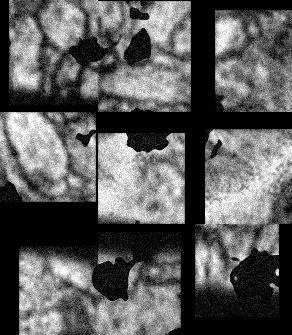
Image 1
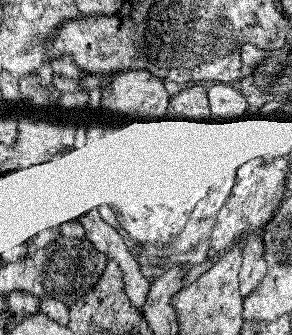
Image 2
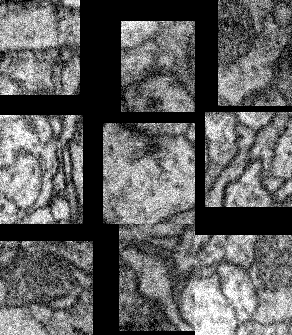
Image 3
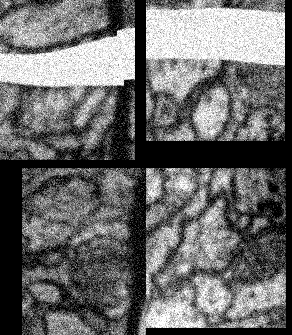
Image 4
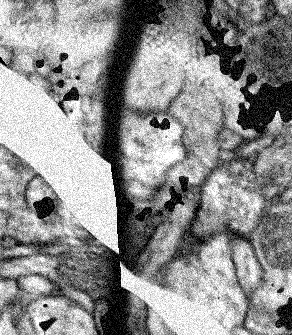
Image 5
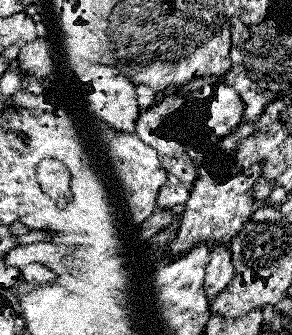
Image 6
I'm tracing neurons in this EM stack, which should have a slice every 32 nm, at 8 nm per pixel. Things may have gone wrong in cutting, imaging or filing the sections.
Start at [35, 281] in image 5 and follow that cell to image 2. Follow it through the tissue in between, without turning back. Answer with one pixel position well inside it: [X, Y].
[22, 305]

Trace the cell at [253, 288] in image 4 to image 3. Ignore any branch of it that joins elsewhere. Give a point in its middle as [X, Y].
[288, 268]

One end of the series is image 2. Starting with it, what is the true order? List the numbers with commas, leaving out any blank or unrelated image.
2, 6, 5, 1, 4, 3

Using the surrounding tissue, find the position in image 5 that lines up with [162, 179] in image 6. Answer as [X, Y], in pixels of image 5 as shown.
[178, 155]

